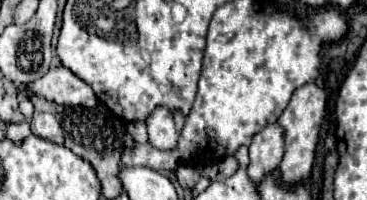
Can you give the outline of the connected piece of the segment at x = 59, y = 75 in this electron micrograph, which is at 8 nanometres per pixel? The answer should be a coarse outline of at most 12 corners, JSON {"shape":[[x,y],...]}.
{"shape":[[67,67],[19,87],[57,105],[95,107],[93,89]]}

